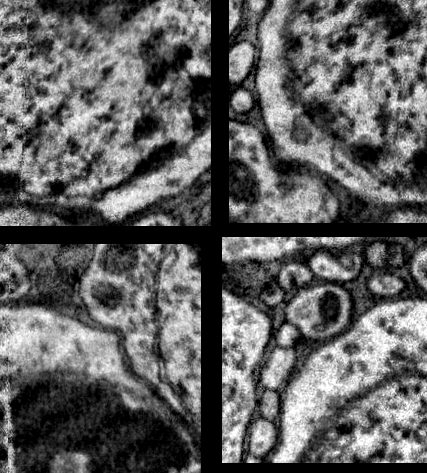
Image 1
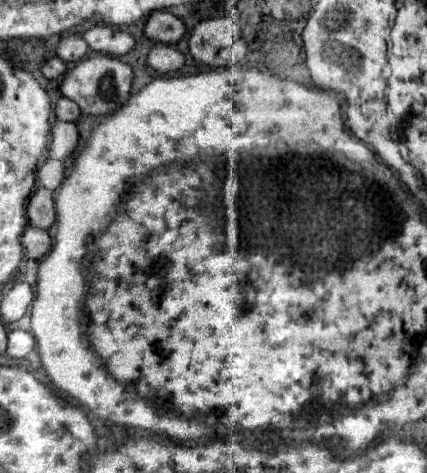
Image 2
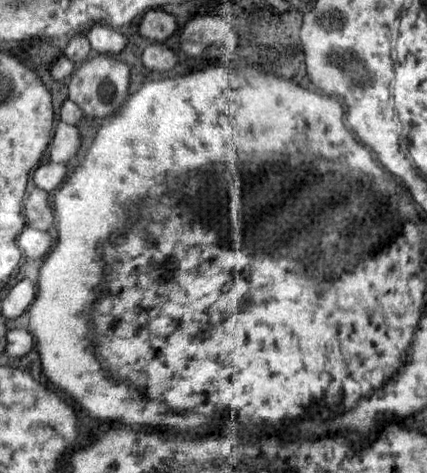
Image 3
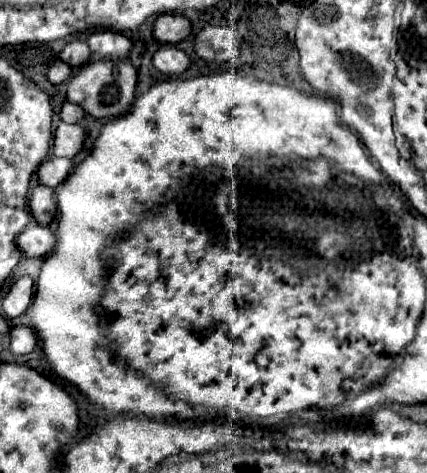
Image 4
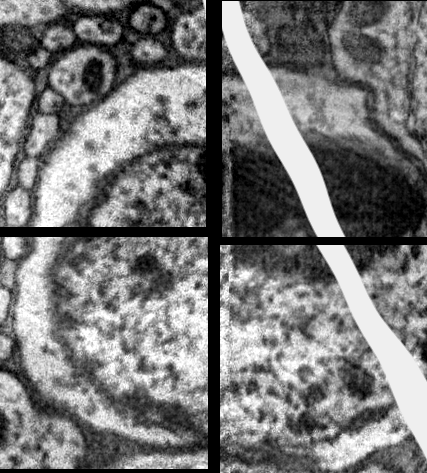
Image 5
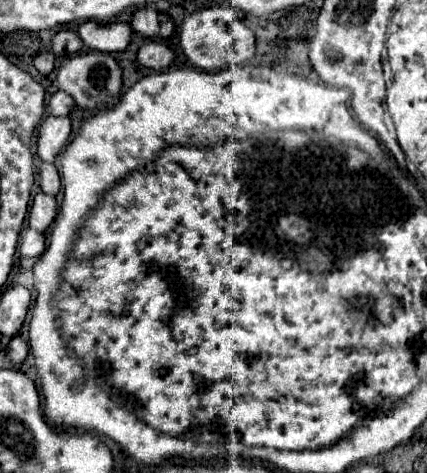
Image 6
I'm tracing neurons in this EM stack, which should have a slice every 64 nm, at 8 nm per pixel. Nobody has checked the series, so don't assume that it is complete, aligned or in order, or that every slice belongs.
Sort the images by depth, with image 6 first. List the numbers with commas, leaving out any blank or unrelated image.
6, 1, 5, 2, 3, 4

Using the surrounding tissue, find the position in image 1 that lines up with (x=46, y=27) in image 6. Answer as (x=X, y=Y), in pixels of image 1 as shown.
(x=271, y=256)

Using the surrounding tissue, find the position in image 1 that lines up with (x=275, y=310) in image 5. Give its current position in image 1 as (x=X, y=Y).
(x=71, y=55)

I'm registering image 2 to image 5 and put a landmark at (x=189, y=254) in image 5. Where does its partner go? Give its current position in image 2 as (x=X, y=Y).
(x=203, y=255)

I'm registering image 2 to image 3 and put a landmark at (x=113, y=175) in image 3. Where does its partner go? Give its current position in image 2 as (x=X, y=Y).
(x=113, y=171)

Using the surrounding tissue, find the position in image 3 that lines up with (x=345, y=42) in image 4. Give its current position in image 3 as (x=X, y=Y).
(x=346, y=46)

